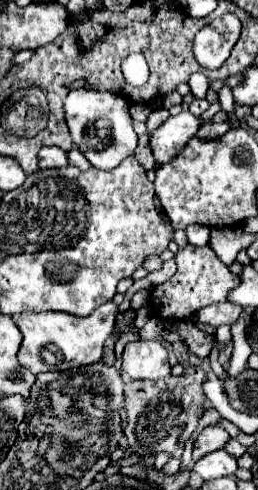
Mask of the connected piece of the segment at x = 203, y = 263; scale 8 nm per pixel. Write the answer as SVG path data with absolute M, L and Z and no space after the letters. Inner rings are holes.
M187 243L175 253L175 261L177 273L169 281L153 287L149 293L153 315L161 321L185 321L207 305L227 301L227 293L241 283L241 279L227 269L227 265L215 255L211 247L193 247Z

